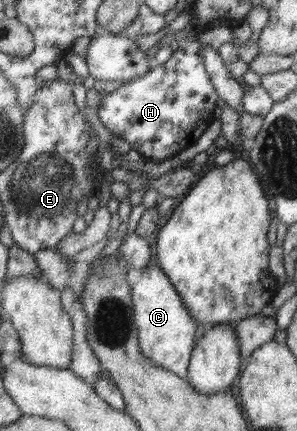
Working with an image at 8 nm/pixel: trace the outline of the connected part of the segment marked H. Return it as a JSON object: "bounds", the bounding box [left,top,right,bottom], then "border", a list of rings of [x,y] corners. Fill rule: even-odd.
{"bounds":[98,37,219,164],"border":[[[186,37],[178,41],[178,48],[167,62],[154,65],[143,77],[125,82],[113,92],[103,93],[102,104],[98,109],[98,116],[103,125],[112,134],[125,139],[146,161],[161,164],[164,160],[172,159],[176,154],[186,150],[190,144],[195,143],[215,119],[215,102],[219,96],[205,69],[202,46],[196,37],[195,40]]]}

